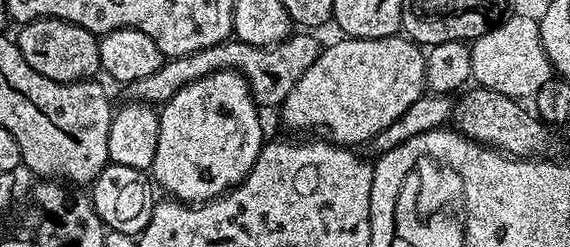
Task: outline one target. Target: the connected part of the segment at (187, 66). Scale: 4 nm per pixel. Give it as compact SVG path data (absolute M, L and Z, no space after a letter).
M299 34L287 36L280 44L269 48L250 46L241 40L229 38L206 50L194 50L194 54L165 59L164 65L154 70L154 74L147 78L138 78L138 82L130 82L126 86L129 96L127 99L132 102L143 102L149 106L163 106L167 100L174 98L174 94L178 94L178 90L182 90L182 86L190 86L190 82L198 82L198 78L206 78L215 72L231 70L243 76L257 105L265 109L266 107L275 109L284 103L290 90L294 90L298 78L302 78L302 74L321 54L322 44L312 37L315 35L300 35L304 36Z

